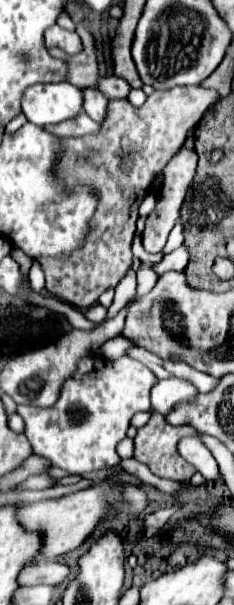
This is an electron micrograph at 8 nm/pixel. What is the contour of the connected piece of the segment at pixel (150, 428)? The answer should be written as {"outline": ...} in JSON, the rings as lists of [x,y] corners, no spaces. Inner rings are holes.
{"outline":[[[152,413],[150,421],[134,437],[134,459],[148,465],[156,477],[174,481],[190,479],[196,469],[180,457],[176,445],[180,437],[194,433],[192,427],[172,427],[160,413]]]}

